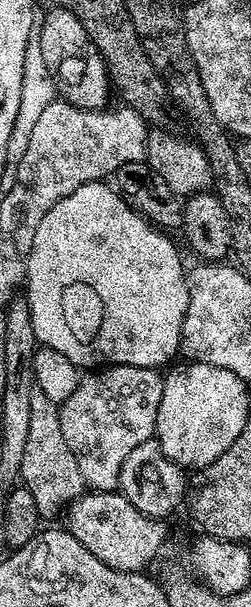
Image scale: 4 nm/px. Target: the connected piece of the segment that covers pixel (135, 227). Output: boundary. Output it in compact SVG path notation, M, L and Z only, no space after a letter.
M100 181L90 183L89 185L81 185L81 189L73 189L73 193L69 193L69 197L61 197L61 201L57 201L57 205L53 205L53 209L49 209L49 213L45 213L45 218L41 221L41 226L37 228L37 234L33 236L33 249L29 253L29 261L27 262L27 278L25 280L25 298L29 305L29 313L33 313L33 333L35 334L36 344L48 347L49 349L57 349L57 353L62 353L64 357L69 357L69 361L73 361L73 365L80 369L95 369L100 365L137 365L138 367L162 368L162 363L170 364L172 360L180 354L179 342L181 341L181 325L185 321L185 309L189 309L189 285L187 284L187 271L183 267L183 259L179 256L179 251L175 248L175 243L164 233L158 226L150 227L121 196L120 192L114 186L110 187L110 182Z

